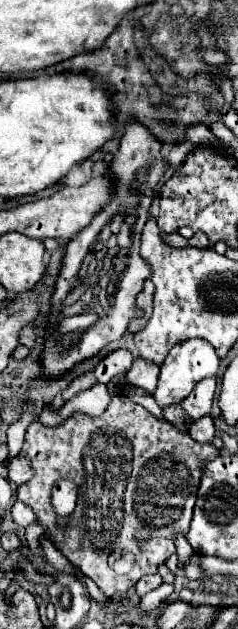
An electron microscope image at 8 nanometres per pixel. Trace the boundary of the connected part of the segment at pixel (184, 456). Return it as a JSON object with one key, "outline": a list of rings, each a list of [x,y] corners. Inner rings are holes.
{"outline":[[[119,394],[111,398],[111,404],[99,418],[77,412],[63,420],[59,426],[31,422],[25,432],[21,454],[31,458],[35,476],[17,488],[17,498],[33,506],[43,530],[51,536],[63,556],[85,576],[89,576],[107,598],[111,598],[133,588],[141,576],[157,574],[157,568],[165,564],[167,558],[175,552],[175,536],[189,530],[205,464],[217,458],[219,450],[213,444],[201,444],[193,440],[187,432],[181,432],[171,422],[153,416],[149,410],[135,404],[129,396]],[[59,480],[71,480],[79,490],[75,512],[69,516],[65,526],[57,524],[59,516],[55,516],[55,508],[51,504],[51,490]],[[115,548],[133,554],[131,572],[117,574],[109,566],[109,556]]]}

